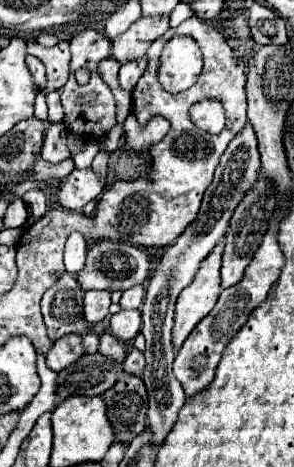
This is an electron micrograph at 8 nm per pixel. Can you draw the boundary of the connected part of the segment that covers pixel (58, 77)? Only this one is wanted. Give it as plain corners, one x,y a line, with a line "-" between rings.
27,39
27,53
37,57
47,71
47,87
43,93
51,93
61,89
69,77
69,45
67,41
57,43
55,47
41,47
35,39

